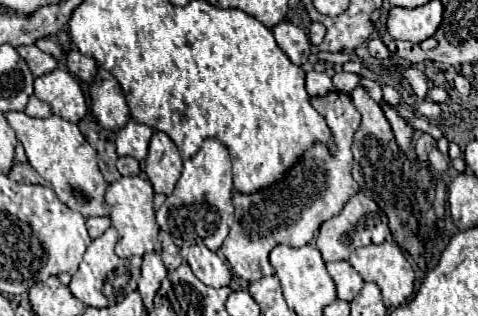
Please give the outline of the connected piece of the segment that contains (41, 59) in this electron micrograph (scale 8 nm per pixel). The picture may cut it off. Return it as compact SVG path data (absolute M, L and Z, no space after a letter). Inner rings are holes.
M31 44L31 46L19 46L17 52L27 62L29 70L33 72L33 76L43 76L43 74L47 74L47 72L57 68L55 58L51 54L41 52L35 44Z

